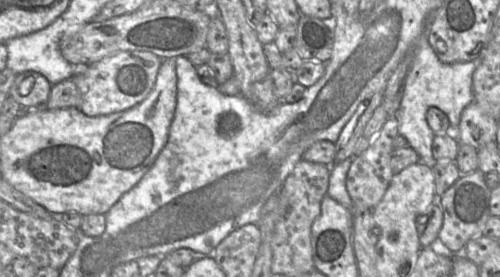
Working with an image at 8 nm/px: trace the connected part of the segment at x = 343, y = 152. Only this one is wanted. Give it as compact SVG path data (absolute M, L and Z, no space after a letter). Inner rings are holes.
M378 92L369 100L361 103L352 118L345 125L339 139L334 143L336 150L335 164L354 157L356 144L374 111L382 104L383 94L384 92Z

